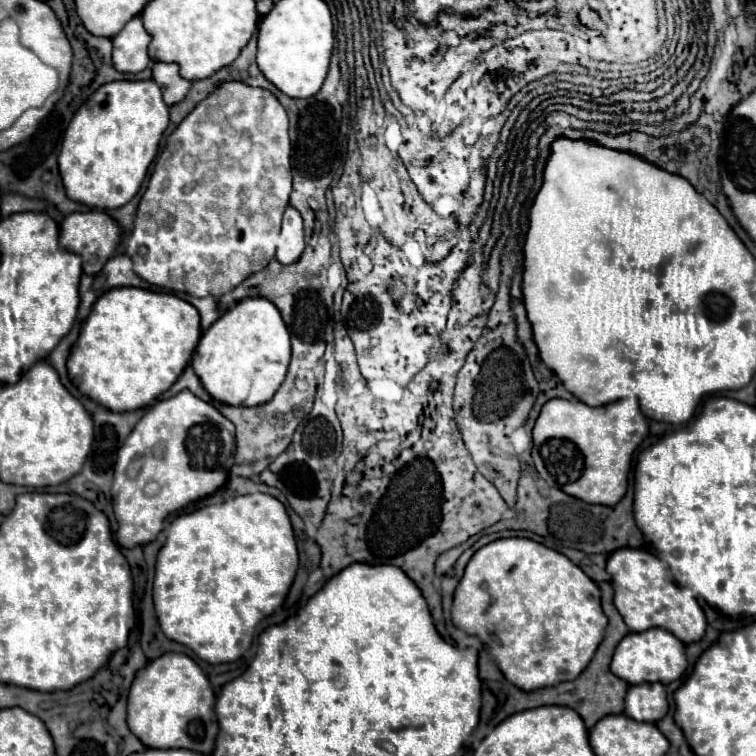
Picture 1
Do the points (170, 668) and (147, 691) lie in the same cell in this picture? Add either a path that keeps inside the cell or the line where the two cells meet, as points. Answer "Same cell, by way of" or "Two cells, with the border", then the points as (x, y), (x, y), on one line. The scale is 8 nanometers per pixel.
Same cell, by way of (153, 699)

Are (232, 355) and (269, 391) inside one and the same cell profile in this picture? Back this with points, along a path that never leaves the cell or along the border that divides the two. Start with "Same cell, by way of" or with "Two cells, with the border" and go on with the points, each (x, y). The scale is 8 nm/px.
Same cell, by way of (249, 373)

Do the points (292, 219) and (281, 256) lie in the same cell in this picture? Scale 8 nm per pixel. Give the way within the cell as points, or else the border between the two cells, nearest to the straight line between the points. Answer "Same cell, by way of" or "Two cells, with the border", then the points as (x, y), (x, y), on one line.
Same cell, by way of (292, 239)

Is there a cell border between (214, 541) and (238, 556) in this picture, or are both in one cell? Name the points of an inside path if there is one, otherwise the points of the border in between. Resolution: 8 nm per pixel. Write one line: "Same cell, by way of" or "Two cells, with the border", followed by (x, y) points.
Same cell, by way of (226, 547)

